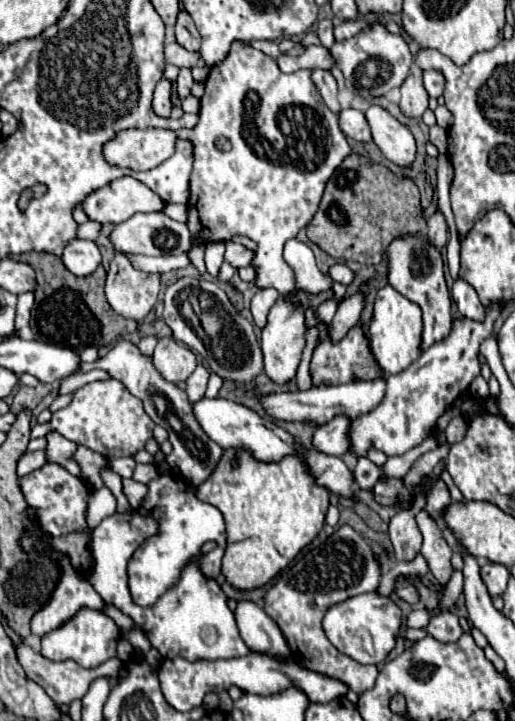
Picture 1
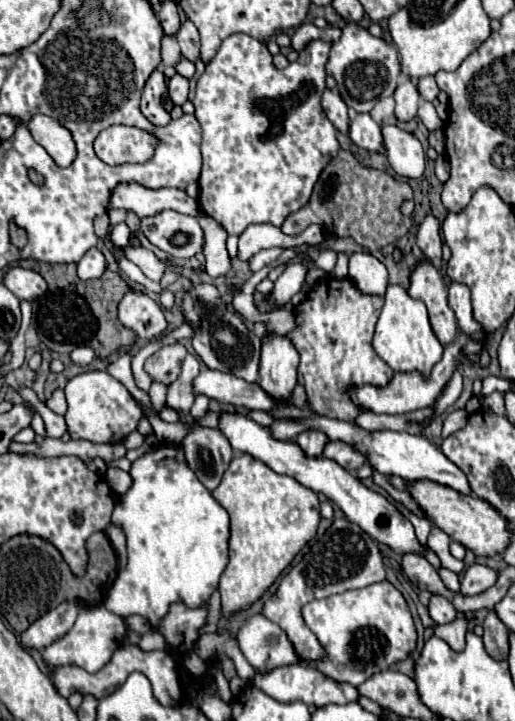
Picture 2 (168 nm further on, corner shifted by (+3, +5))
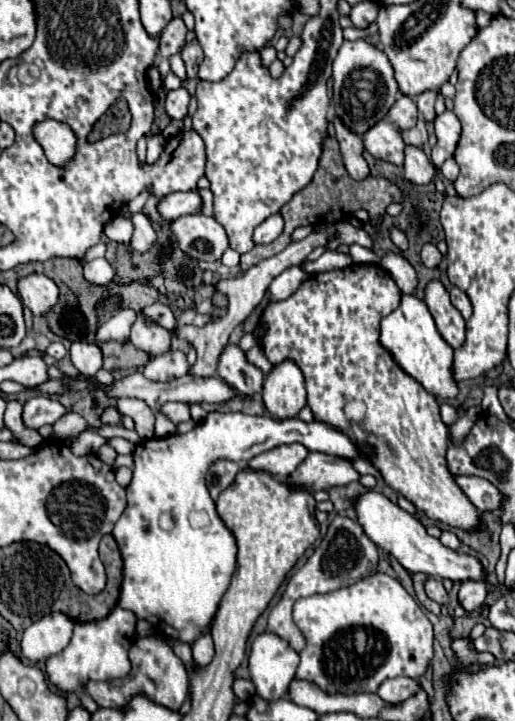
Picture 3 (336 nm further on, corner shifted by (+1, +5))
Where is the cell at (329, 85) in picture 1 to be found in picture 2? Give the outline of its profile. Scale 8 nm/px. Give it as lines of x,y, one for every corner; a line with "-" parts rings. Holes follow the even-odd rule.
324,90
324,94
322,94
322,106
324,106
324,112
326,112
328,120
330,120
342,134
348,134
348,128
350,128
348,106
340,100
340,96
338,96
338,94
332,94
330,90

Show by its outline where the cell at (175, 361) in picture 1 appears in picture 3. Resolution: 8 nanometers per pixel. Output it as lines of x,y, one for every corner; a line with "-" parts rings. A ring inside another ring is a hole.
168,350
162,356
154,356
144,366
144,376
156,382
168,382
184,376
186,372
188,372
186,354
180,350

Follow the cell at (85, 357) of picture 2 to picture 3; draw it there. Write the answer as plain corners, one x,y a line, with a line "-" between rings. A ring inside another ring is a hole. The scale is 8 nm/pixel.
74,342
70,346
70,358
78,372
84,376
94,376
102,368
102,352
94,344

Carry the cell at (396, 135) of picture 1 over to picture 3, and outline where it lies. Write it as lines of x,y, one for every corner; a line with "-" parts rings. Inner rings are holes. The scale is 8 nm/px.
406,146
404,150
404,178
414,184
428,184
436,176
436,168
428,160
422,148

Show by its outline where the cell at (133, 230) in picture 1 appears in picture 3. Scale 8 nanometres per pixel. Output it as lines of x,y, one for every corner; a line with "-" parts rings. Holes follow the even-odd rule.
188,214
172,220
168,226
178,240
180,250
196,260
220,260
222,252
228,248
226,232
214,218

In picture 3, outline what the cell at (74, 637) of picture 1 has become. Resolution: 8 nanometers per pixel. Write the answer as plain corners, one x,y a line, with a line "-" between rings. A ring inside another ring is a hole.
116,606
106,618
92,622
76,622
70,644
46,660
48,680
60,692
78,692
88,680
112,680
128,672
128,648
136,636
136,616

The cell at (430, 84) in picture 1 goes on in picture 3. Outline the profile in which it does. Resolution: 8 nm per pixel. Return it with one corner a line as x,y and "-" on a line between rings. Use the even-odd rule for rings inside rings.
428,90
428,92
422,92
420,96
416,96
418,110
420,110
420,114
422,114
428,122
436,118
436,114
434,114
434,102
436,102
438,92
440,92
440,90

